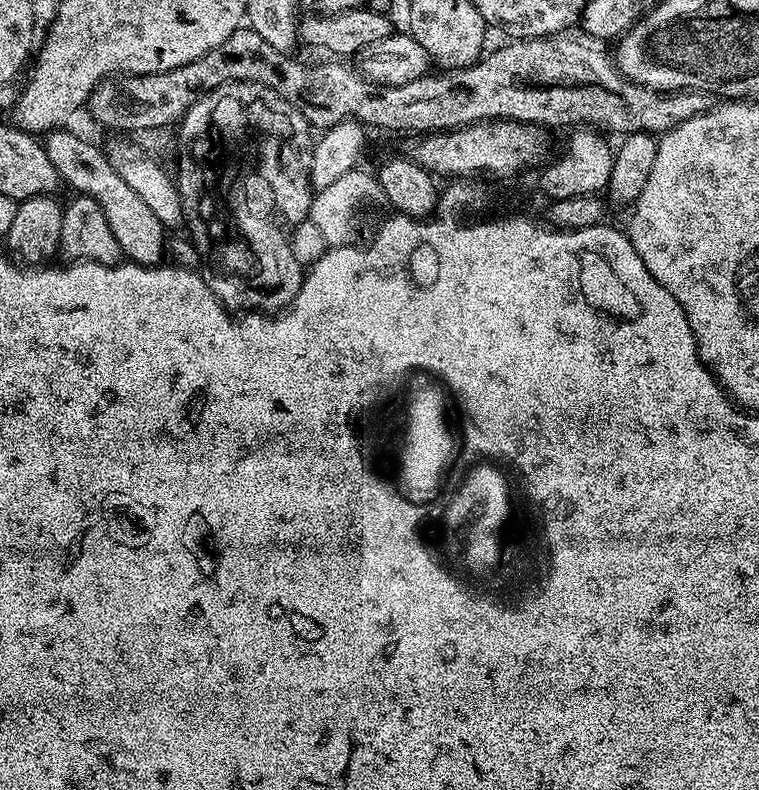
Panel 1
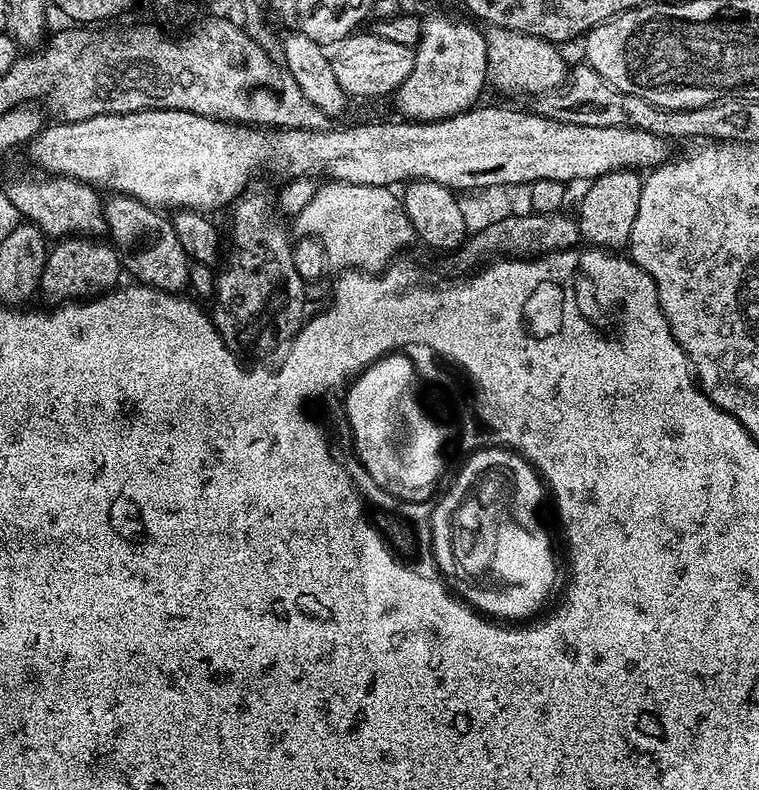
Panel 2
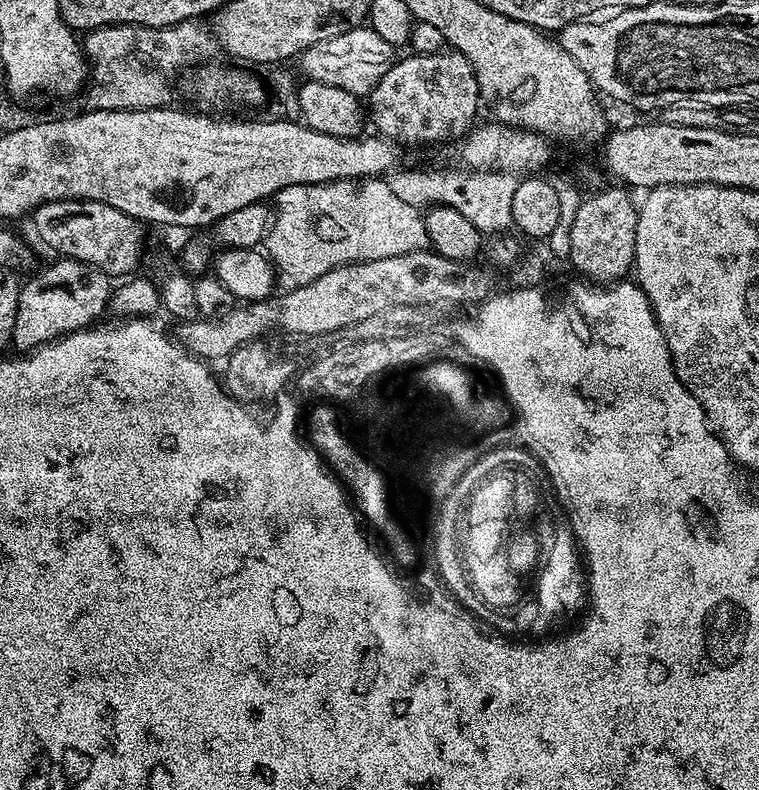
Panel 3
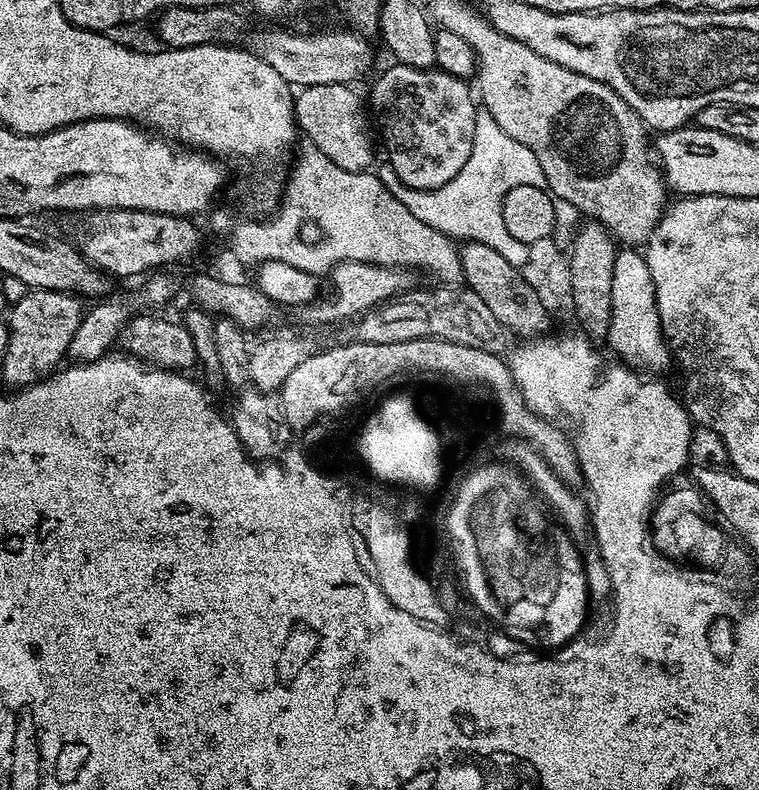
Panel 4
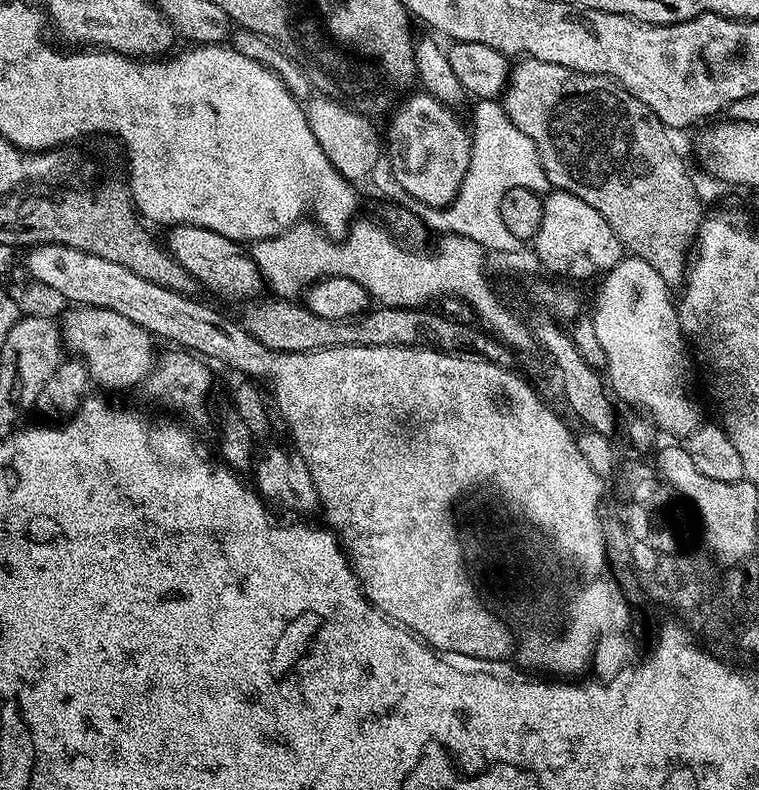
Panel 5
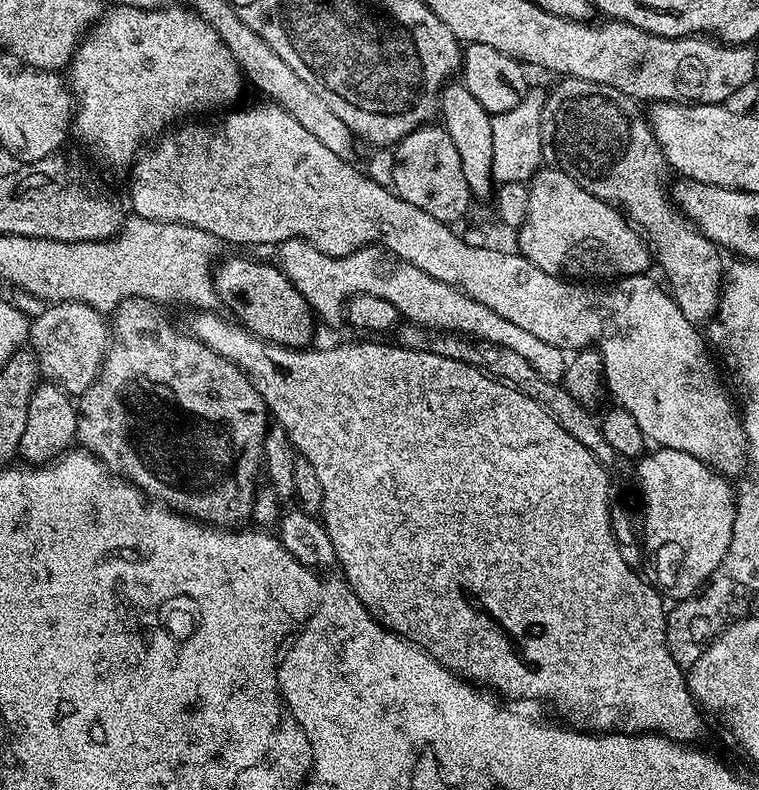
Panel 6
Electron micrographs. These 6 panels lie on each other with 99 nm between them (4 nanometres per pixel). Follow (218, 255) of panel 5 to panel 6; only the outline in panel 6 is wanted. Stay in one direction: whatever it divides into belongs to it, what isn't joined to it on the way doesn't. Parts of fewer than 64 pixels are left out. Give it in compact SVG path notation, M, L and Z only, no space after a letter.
M230 258L224 262L222 260L213 271L213 284L217 301L230 309L231 311L226 310L255 336L266 342L282 345L284 348L303 349L309 345L307 343L314 336L315 313L277 265L264 264L246 258Z

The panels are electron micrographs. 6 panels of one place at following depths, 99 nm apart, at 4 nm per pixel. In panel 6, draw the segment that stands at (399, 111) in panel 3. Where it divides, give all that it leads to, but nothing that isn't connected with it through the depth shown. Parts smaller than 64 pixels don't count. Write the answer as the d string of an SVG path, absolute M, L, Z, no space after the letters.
M436 122L422 125L395 145L390 160L390 184L396 195L410 202L410 206L426 210L430 218L449 226L456 226L474 204L471 188L462 174L457 147L446 128Z

